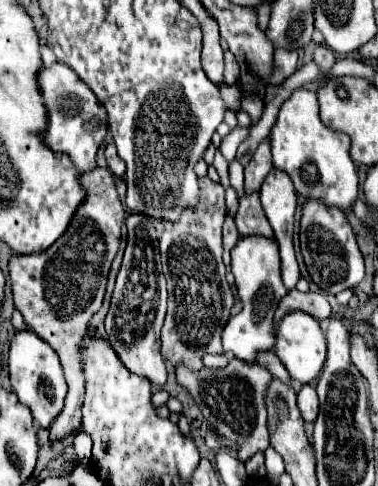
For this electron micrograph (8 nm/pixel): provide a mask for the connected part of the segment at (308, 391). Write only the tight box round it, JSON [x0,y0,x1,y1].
[298,385,318,423]

